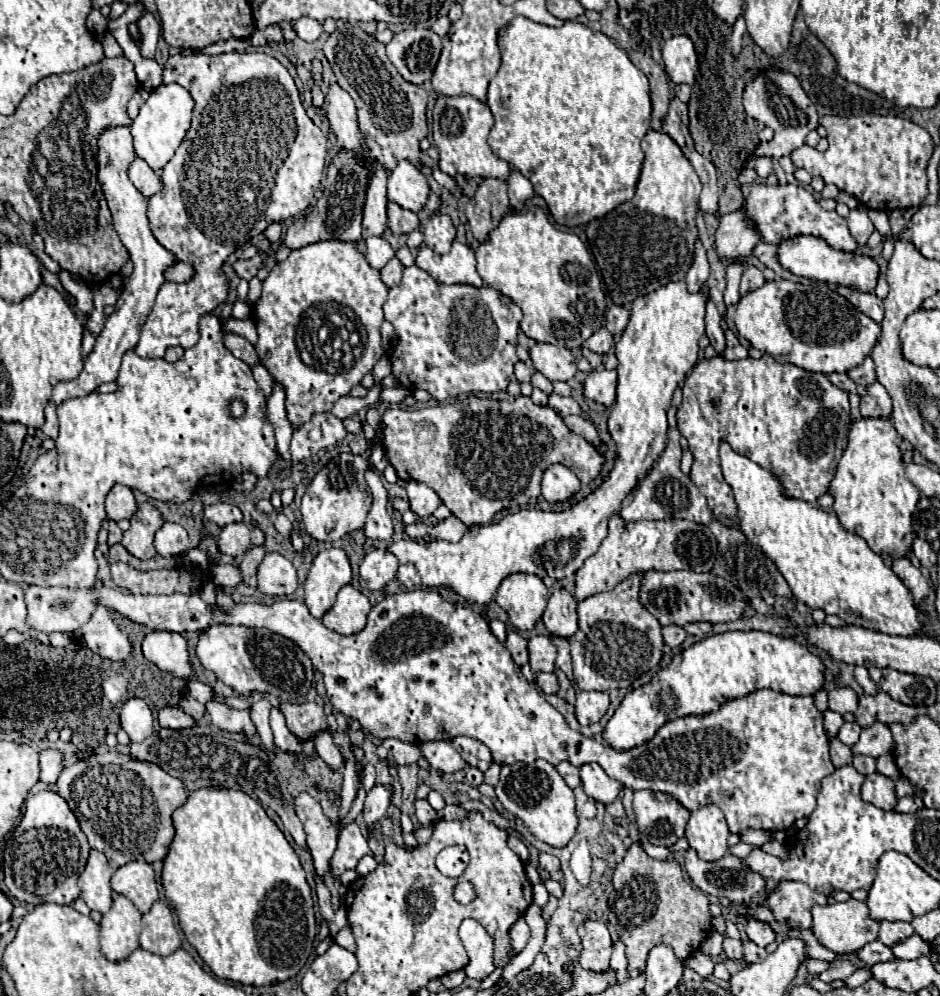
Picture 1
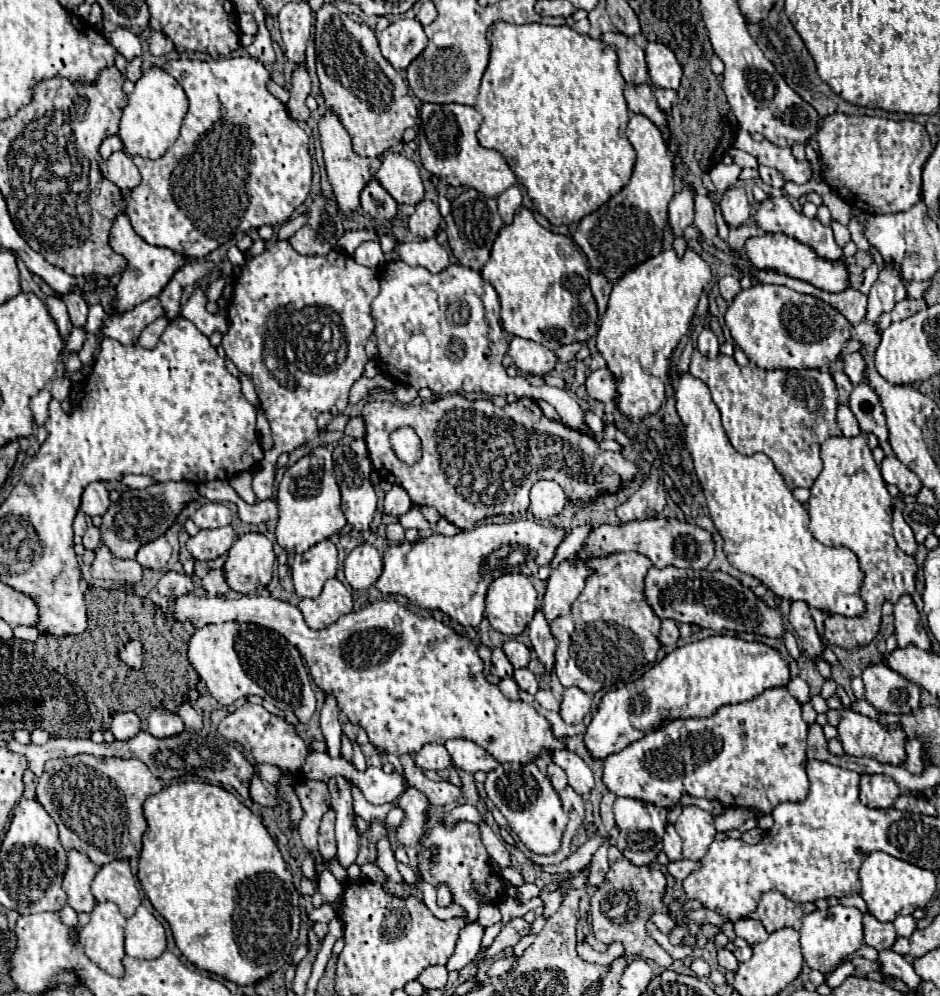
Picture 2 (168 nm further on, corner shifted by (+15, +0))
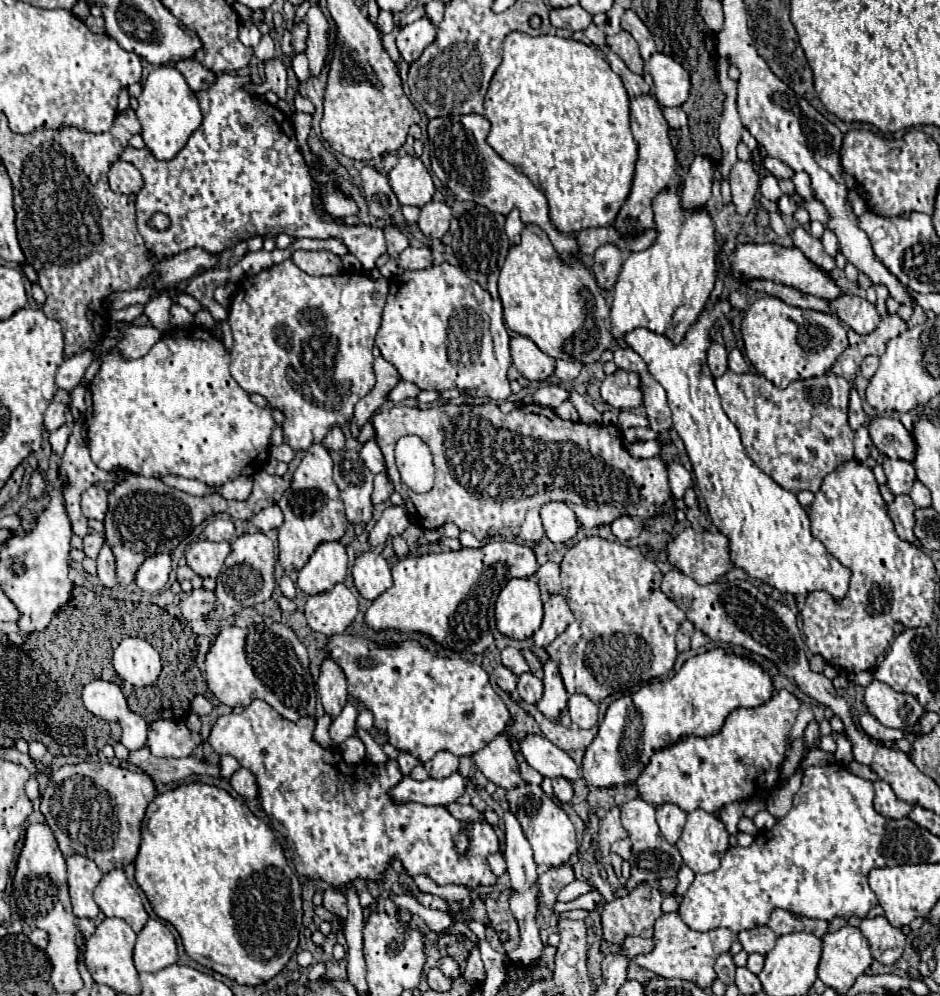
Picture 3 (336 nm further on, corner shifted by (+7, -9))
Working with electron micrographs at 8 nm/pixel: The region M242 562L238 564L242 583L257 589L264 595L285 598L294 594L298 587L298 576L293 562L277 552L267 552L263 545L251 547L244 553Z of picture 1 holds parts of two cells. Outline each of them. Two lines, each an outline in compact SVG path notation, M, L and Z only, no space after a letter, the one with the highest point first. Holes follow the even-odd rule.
M263 545L251 547L244 553L242 562L238 564L240 575L242 575L242 583L250 588L256 587L257 566L262 562L267 551Z
M267 552L257 566L256 587L264 595L285 598L298 587L296 564L277 552Z

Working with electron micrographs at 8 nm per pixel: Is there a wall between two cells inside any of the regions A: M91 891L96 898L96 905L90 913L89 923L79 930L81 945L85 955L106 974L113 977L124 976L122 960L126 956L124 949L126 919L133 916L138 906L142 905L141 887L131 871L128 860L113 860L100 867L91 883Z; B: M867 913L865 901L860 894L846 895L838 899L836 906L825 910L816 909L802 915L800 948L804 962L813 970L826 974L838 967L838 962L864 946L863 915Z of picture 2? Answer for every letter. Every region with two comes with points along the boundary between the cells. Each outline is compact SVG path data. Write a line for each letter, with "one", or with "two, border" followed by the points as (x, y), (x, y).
A: two, border (96, 901), (111, 901), (125, 919)
B: two, border (838, 903), (854, 905), (863, 913)

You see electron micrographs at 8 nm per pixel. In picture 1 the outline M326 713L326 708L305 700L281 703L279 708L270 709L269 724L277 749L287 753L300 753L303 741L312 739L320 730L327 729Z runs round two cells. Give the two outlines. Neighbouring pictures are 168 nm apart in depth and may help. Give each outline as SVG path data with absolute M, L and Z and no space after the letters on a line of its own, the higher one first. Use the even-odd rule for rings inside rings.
M305 700L297 703L281 703L279 709L285 716L286 727L300 740L312 739L320 733L320 730L327 729L325 717L327 710L316 703Z
M278 707L270 709L269 724L272 729L273 742L279 751L287 753L302 751L303 740L300 740L286 727L285 716Z

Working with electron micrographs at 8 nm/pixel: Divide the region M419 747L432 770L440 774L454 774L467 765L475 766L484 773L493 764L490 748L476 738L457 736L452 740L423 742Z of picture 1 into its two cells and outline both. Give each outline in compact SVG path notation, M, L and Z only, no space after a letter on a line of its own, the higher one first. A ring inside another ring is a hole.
M457 736L451 740L456 751L462 756L462 759L467 762L467 765L475 766L482 773L488 770L493 764L493 757L490 748L476 740L467 736Z
M451 740L423 742L419 747L421 755L428 760L432 770L440 774L454 774L467 766L467 762L456 751Z

